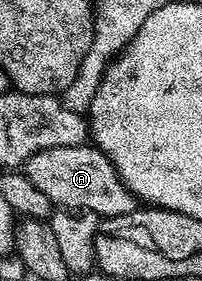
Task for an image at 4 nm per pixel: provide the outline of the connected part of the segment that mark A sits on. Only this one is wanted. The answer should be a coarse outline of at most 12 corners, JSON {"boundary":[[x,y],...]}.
{"boundary":[[94,144],[45,148],[25,173],[55,208],[103,220],[135,194]]}

